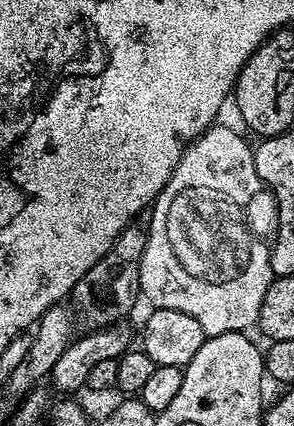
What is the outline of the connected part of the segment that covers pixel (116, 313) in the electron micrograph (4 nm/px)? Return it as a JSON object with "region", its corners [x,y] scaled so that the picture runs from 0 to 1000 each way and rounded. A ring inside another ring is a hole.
{"region":[[[456,521],[425,535],[391,559],[378,587],[282,643],[282,653],[262,664],[255,697],[276,721],[276,751],[303,775],[367,770],[401,758],[439,732],[452,702],[473,695],[473,634],[486,615],[486,587],[500,587],[500,542],[476,535],[476,523]]]}

